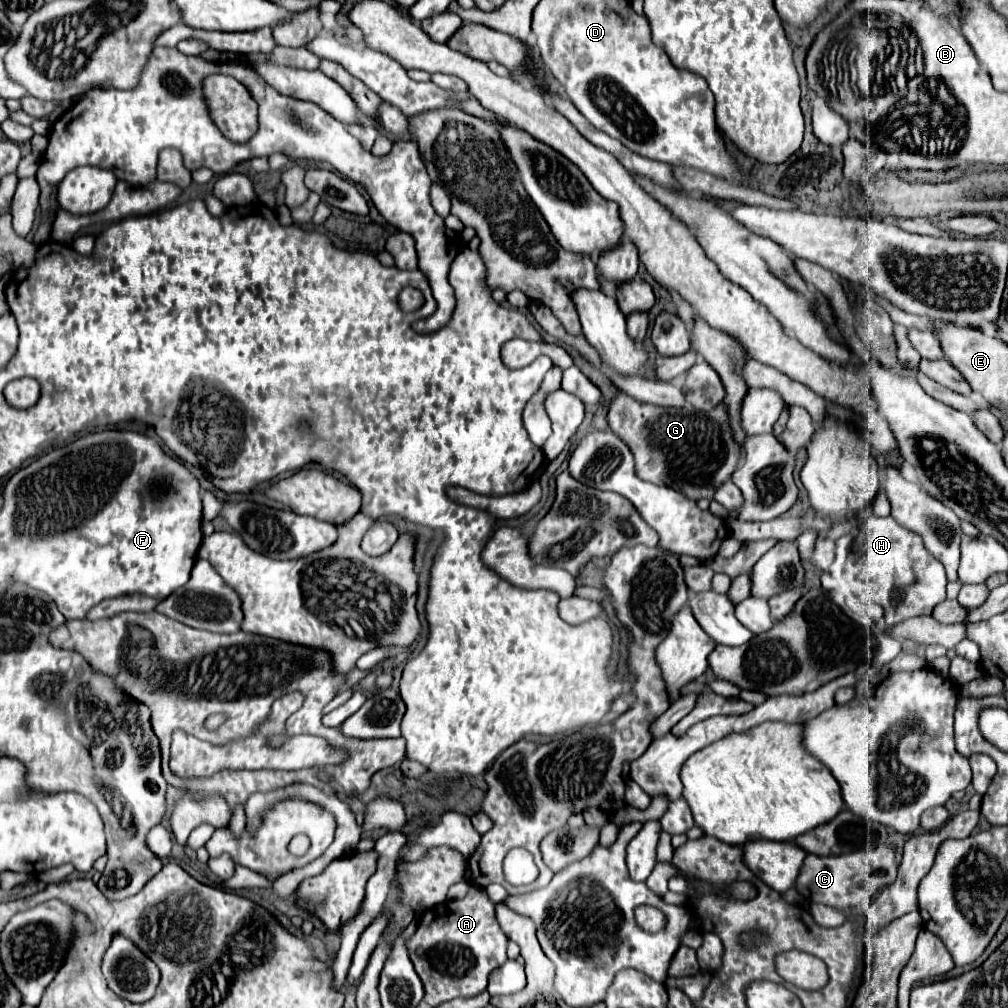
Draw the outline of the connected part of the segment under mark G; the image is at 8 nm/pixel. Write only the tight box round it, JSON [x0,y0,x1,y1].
[608,393,740,501]

